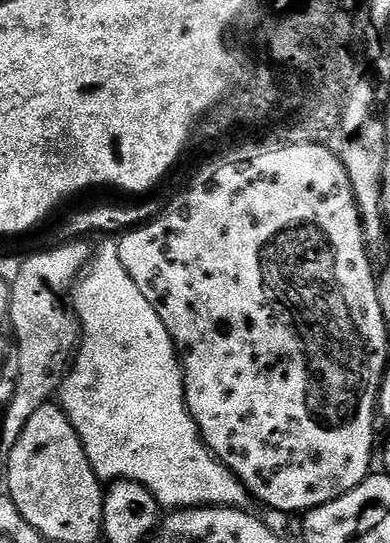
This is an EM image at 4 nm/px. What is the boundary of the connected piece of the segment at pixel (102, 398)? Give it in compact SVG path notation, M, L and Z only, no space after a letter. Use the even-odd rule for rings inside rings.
M111 243L111 245L103 245L100 249L96 248L94 250L93 260L90 262L89 268L73 286L74 297L73 313L77 318L77 329L81 336L77 341L77 352L73 358L73 364L61 386L61 404L63 410L67 413L68 419L73 423L73 427L85 447L85 455L89 455L89 463L99 480L104 483L113 481L136 481L141 483L158 499L160 506L171 511L176 509L198 509L200 507L246 506L246 501L249 501L247 488L235 478L226 465L223 465L214 456L203 441L198 425L187 406L187 385L183 381L181 354L175 348L175 340L169 335L165 323L161 323L161 315L157 315L157 311L153 311L153 307L149 307L149 299L145 299L145 295L141 295L137 283L133 283L133 279L129 279L129 271L125 271L125 263L121 263L118 244Z

